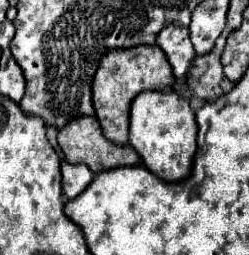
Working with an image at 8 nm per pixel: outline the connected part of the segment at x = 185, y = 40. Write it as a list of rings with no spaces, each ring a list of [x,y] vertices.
[[[168,24],[164,26],[164,30],[160,30],[156,44],[166,52],[174,76],[178,80],[184,78],[184,74],[188,72],[188,66],[192,66],[192,58],[196,56],[196,52],[192,50],[188,28]]]

